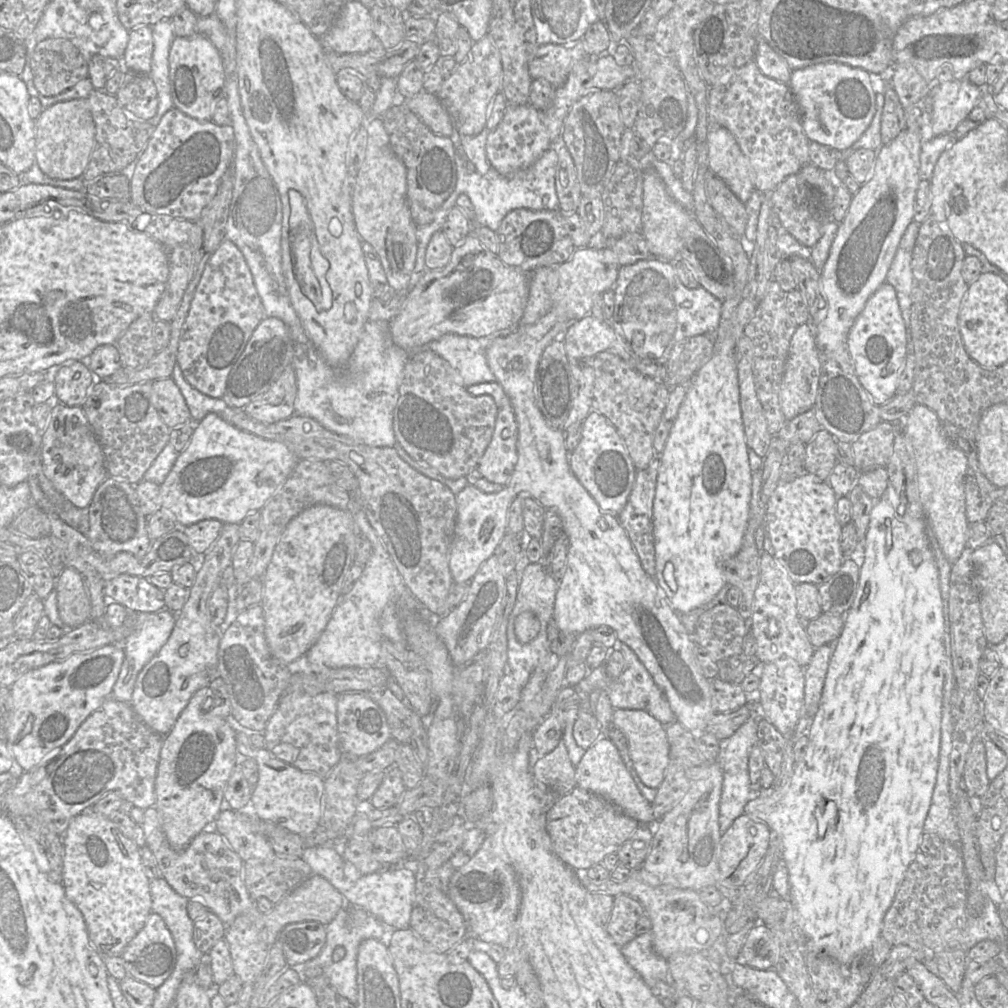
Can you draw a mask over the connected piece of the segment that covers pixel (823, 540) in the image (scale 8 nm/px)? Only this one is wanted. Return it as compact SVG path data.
M806 474L791 482L779 482L772 493L765 511L767 533L773 546L773 557L785 569L794 584L810 583L816 586L837 573L845 557L840 546L842 526L836 518L837 496L827 481L820 481Z

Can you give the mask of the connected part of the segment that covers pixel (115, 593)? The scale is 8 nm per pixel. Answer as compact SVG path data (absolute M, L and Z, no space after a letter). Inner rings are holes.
M127 574L104 582L104 595L109 602L123 605L129 612L158 612L165 609L163 590L153 586L148 579Z

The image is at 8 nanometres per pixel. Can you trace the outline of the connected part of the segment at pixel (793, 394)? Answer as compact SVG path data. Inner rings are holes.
M810 322L796 328L792 335L780 386L780 407L786 420L812 409L815 405L822 367L822 354L816 344L815 330Z

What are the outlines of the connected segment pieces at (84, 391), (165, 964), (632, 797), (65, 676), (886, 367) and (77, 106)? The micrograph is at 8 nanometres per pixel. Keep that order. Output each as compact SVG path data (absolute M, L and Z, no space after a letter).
M83 361L60 368L54 378L56 400L69 407L82 406L95 378Z
M152 912L141 931L130 941L122 953L128 976L158 989L172 974L177 951L174 939L163 918Z
M601 737L586 749L581 761L575 768L575 780L577 787L608 799L626 815L638 821L640 825L655 823L652 803L649 803L641 795L623 763L618 749L607 737Z
M106 645L32 669L18 678L10 687L11 711L3 731L12 764L14 759L27 772L67 743L80 725L111 697L123 660L121 645Z
M884 282L868 299L848 334L846 347L858 379L872 401L882 406L891 400L897 394L899 377L907 356L905 321L892 285Z
M72 99L44 108L35 120L35 162L49 178L70 180L83 175L95 146L95 123L87 99Z

